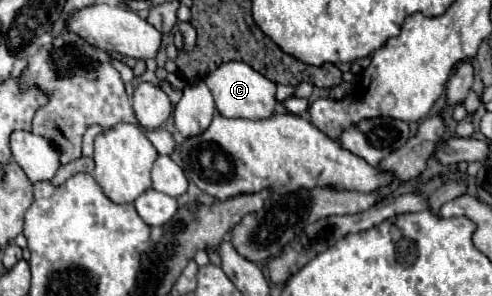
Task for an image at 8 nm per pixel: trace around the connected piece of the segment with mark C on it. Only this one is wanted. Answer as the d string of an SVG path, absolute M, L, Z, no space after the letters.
M229 61L223 63L217 71L203 79L215 97L217 111L225 117L243 117L243 119L267 119L273 115L275 99L275 83L265 79L261 73L251 69L247 63Z

